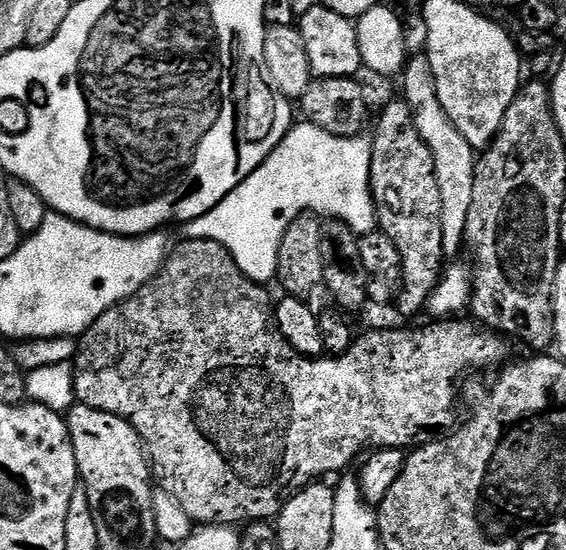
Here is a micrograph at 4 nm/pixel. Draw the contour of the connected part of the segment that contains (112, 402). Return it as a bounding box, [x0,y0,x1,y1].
[74,239,509,526]

